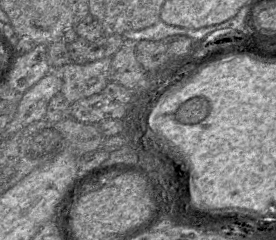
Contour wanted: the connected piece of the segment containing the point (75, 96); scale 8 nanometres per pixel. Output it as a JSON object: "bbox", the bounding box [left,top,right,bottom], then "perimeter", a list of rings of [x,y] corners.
{"bbox":[52,58,111,104],"perimeter":[[[103,58],[85,64],[71,62],[52,71],[57,71],[62,79],[60,93],[73,104],[80,99],[103,92],[109,82],[110,65],[111,58]]]}

